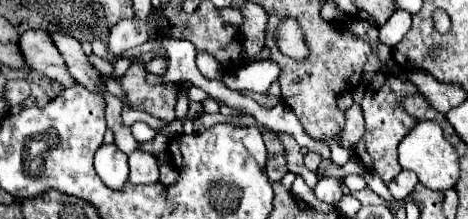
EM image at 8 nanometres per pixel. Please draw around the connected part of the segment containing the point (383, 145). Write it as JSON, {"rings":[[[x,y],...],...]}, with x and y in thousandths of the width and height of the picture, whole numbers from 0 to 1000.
{"rings":[[[808,324],[799,342],[795,379],[786,388],[786,406],[778,425],[782,607],[778,607],[774,644],[761,662],[756,699],[761,699],[761,717],[774,735],[774,753],[786,781],[799,781],[799,790],[808,790],[816,808],[821,845],[829,845],[855,790],[846,671],[850,671],[855,635],[872,607],[872,589],[880,589],[889,571],[889,543],[876,534],[863,507],[863,489],[855,479],[855,452],[863,434],[876,434],[876,425],[889,425],[889,397],[880,379],[859,379],[846,342],[821,333],[821,324]]]}

